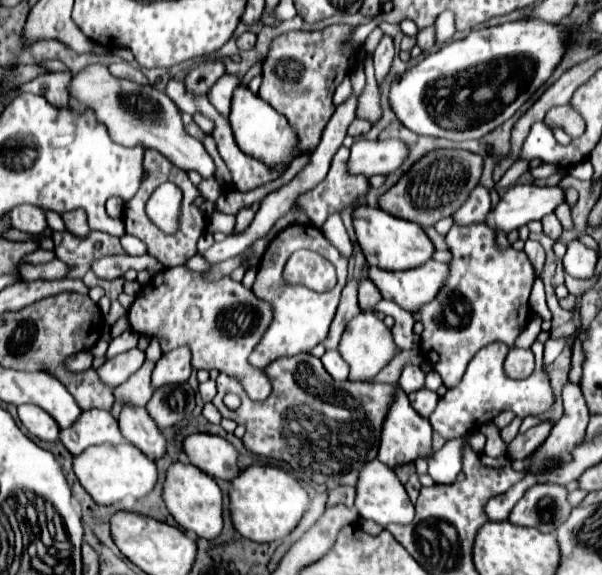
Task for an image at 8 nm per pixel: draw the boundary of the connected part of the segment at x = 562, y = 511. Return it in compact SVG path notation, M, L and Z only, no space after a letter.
M535 484L513 508L509 520L517 526L537 528L541 532L555 532L557 524L573 510L567 500L567 488L557 484Z

